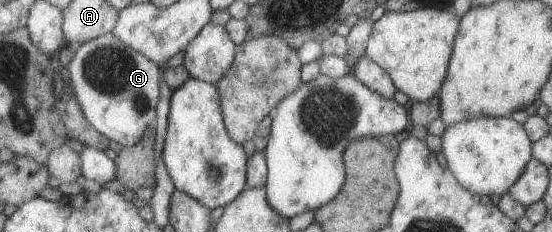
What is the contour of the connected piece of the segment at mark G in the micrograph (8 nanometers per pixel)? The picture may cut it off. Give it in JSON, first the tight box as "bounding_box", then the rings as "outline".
{"bounding_box":[70,33,163,147],"outline":[[[108,33],[80,46],[70,64],[71,80],[86,119],[123,147],[138,144],[157,119],[163,69],[152,59]]]}

